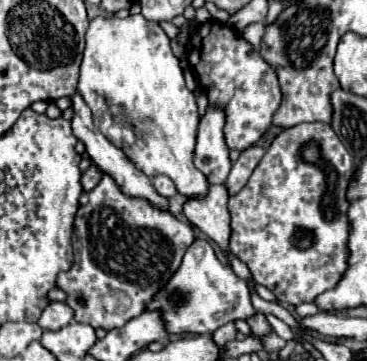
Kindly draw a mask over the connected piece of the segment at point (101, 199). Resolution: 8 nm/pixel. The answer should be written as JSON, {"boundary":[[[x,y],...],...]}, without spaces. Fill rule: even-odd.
{"boundary":[[[103,175],[99,185],[87,193],[87,203],[79,207],[75,223],[73,223],[73,265],[69,271],[59,273],[57,287],[65,291],[65,303],[73,309],[73,319],[79,323],[87,323],[93,329],[117,329],[123,327],[129,319],[143,313],[143,307],[151,301],[151,297],[171,279],[171,275],[181,265],[181,259],[187,247],[195,241],[193,225],[175,219],[169,211],[161,211],[149,201],[141,197],[125,195],[111,175]],[[77,297],[85,299],[85,305],[77,301]]]}

